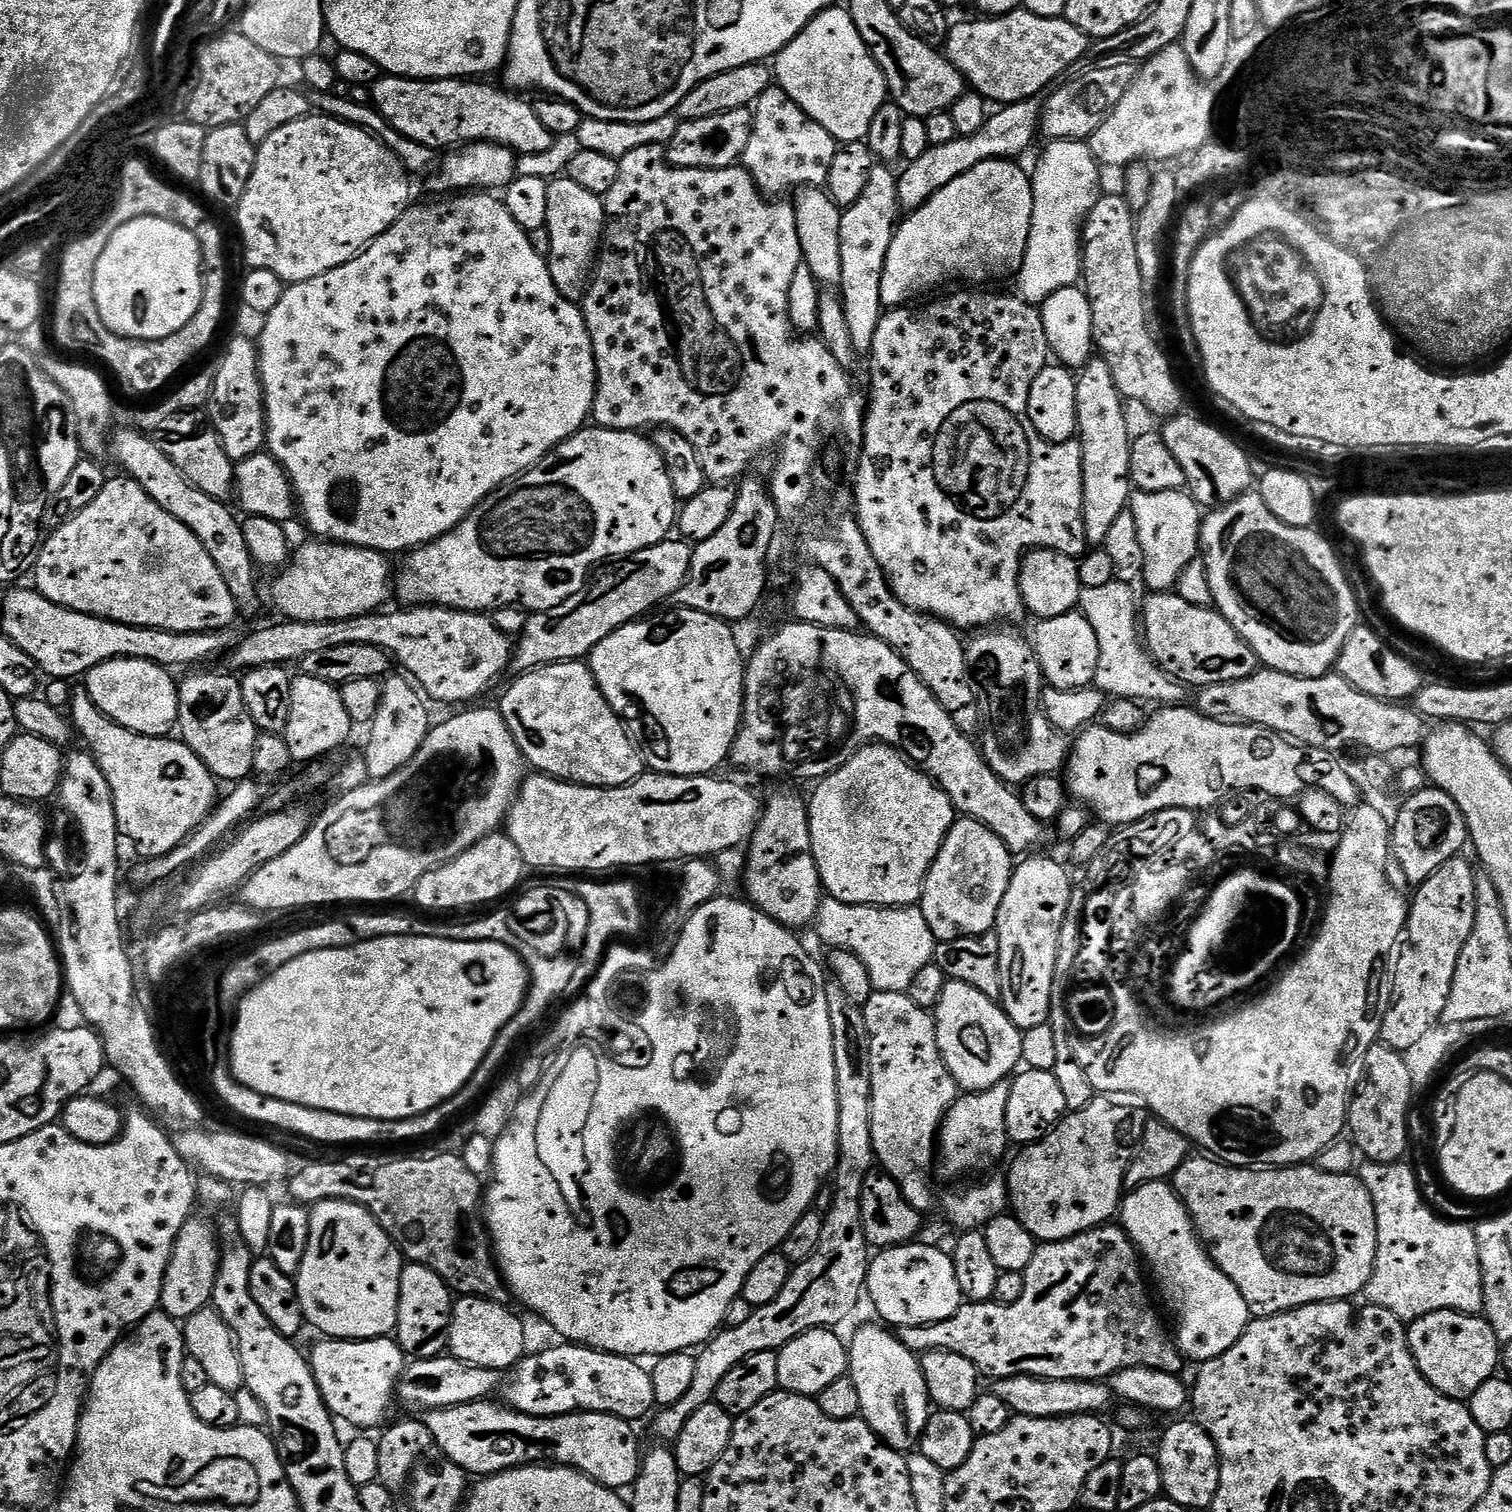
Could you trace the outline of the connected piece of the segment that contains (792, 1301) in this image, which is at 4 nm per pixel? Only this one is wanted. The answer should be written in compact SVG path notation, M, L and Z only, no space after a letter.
M835 982L829 983L827 987L825 987L824 993L826 994L826 1006L830 1010L830 1030L834 1034L834 1070L836 1071L836 1093L838 1094L838 1154L836 1155L836 1170L834 1173L834 1181L836 1180L836 1185L834 1185L832 1188L832 1205L829 1206L828 1212L825 1211L823 1213L824 1225L822 1226L822 1242L818 1242L818 1250L814 1250L814 1254L810 1254L810 1258L806 1258L806 1262L802 1262L801 1264L797 1264L795 1265L795 1267L793 1267L792 1273L790 1274L790 1278L786 1282L786 1286L782 1286L782 1294L778 1294L778 1298L774 1302L770 1302L769 1304L767 1304L766 1306L762 1306L761 1308L753 1308L752 1313L750 1314L749 1320L746 1321L744 1325L734 1326L733 1328L725 1327L723 1330L717 1332L716 1335L713 1336L712 1339L709 1340L707 1344L703 1345L703 1347L699 1349L698 1355L696 1356L696 1365L694 1366L694 1382L691 1383L690 1390L686 1390L686 1394L683 1395L682 1398L678 1398L678 1402L674 1402L672 1405L670 1405L670 1407L657 1411L655 1413L655 1416L657 1415L656 1416L656 1432L658 1435L661 1436L661 1438L659 1438L661 1441L675 1442L675 1440L678 1438L678 1434L682 1434L682 1426L686 1426L686 1421L688 1421L688 1419L690 1418L690 1414L694 1414L694 1410L698 1410L699 1408L701 1408L701 1406L706 1406L707 1404L713 1403L713 1401L715 1401L716 1391L718 1390L718 1382L722 1382L722 1378L726 1378L726 1374L730 1374L730 1370L734 1370L734 1366L738 1366L738 1362L742 1362L742 1358L750 1358L750 1354L762 1354L763 1352L776 1352L779 1349L785 1348L787 1344L791 1342L791 1340L793 1340L794 1338L798 1338L800 1335L803 1334L803 1332L808 1332L809 1330L811 1330L811 1328L831 1329L833 1326L836 1326L832 1324L842 1323L843 1320L846 1319L847 1316L850 1315L851 1312L855 1310L856 1303L859 1302L860 1296L862 1300L862 1293L865 1291L865 1288L866 1288L866 1256L864 1260L864 1248L867 1249L869 1247L869 1243L868 1243L867 1238L865 1238L864 1236L864 1231L862 1230L862 1218L860 1217L860 1194L862 1190L862 1182L865 1180L866 1177L868 1177L868 1173L873 1171L873 1168L874 1168L874 1157L872 1155L872 1139L870 1138L870 1074L868 1072L868 1065L866 1063L866 1026L864 1025L864 1014L861 1008L861 1005L859 1003L856 1003L853 1000L846 998L846 994L844 993L844 991L840 989L840 987L837 986Z

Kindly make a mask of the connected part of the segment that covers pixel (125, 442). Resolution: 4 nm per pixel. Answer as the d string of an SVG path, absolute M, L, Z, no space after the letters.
M126 426L118 432L110 440L111 455L116 455L117 462L128 471L125 473L137 480L142 490L146 490L146 494L150 494L150 498L162 506L162 510L178 518L178 522L182 522L182 526L186 526L194 538L206 546L206 554L214 558L214 566L218 566L218 574L222 574L226 586L230 586L230 594L242 609L242 616L248 620L254 619L260 612L260 600L256 597L258 565L250 554L250 546L246 546L241 517L235 511L232 513L225 501L210 498L210 494L202 494L202 490L195 488L184 477L182 470L178 470L178 466L174 466L174 462L170 462L162 450L158 450L151 435L137 431L132 426Z

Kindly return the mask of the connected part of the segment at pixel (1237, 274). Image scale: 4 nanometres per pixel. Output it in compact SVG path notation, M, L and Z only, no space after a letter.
M1263 232L1238 246L1230 257L1230 275L1261 336L1273 342L1291 342L1311 330L1324 300L1324 288L1300 253L1282 237Z

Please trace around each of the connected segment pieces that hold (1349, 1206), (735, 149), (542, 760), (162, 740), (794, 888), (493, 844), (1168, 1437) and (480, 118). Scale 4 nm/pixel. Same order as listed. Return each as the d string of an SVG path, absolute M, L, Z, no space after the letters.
M1204 1154L1193 1155L1176 1171L1174 1187L1180 1197L1184 1209L1192 1219L1192 1224L1199 1236L1200 1243L1207 1249L1213 1263L1220 1268L1222 1274L1230 1278L1242 1292L1251 1315L1276 1316L1280 1312L1289 1312L1292 1308L1301 1308L1307 1304L1321 1304L1327 1300L1351 1301L1352 1296L1360 1296L1365 1286L1370 1282L1376 1251L1378 1250L1378 1222L1376 1221L1376 1204L1370 1198L1366 1186L1356 1174L1330 1174L1323 1172L1318 1166L1289 1166L1286 1168L1270 1168L1257 1166L1254 1168L1235 1168L1233 1164L1222 1164L1215 1158Z
M748 108L710 114L710 118L680 120L674 130L674 138L670 138L666 145L668 162L676 168L718 170L733 167L743 157L751 133L752 112Z
M587 663L546 664L515 678L517 680L505 690L504 697L498 703L498 711L516 740L521 756L531 767L532 764L536 767L533 769L537 773L591 788L620 788L644 775L646 765L639 747L619 714L610 706L610 702L606 702Z
M84 690L71 697L70 720L79 739L81 736L88 743L87 751L106 774L106 782L110 782L119 835L128 839L141 857L174 850L216 807L218 781L183 739L131 732L107 716Z
M776 792L769 800L765 799L747 848L743 895L784 928L801 930L807 924L809 927L820 909L822 885L812 857L807 803L792 792Z
M508 835L483 836L473 848L458 854L458 858L427 872L416 884L414 897L418 907L429 908L432 914L452 912L455 908L476 908L479 904L502 899L507 892L515 893L524 872L526 865L522 854Z
M1195 1419L1180 1420L1164 1432L1158 1451L1160 1469L1164 1479L1164 1492L1167 1499L1173 1500L1186 1510L1192 1508L1211 1509L1214 1494L1218 1494L1220 1481L1220 1455L1206 1430Z
M384 74L371 85L371 103L390 127L398 130L398 134L422 142L427 148L452 150L457 146L483 142L511 148L513 153L523 157L544 156L558 144L557 137L546 130L542 118L538 118L535 107L520 97L523 95L484 83L488 82L476 78L408 80L405 76Z

